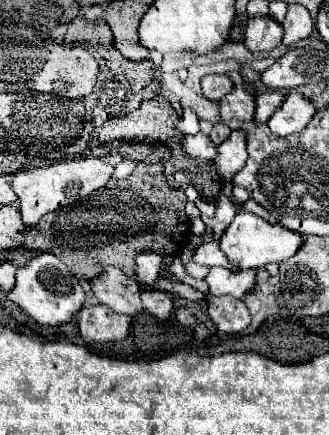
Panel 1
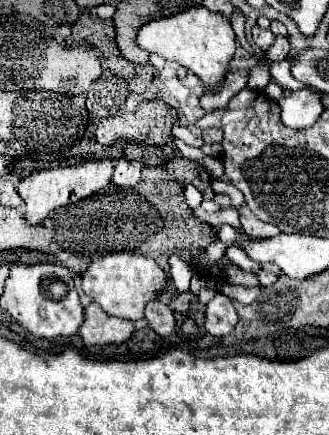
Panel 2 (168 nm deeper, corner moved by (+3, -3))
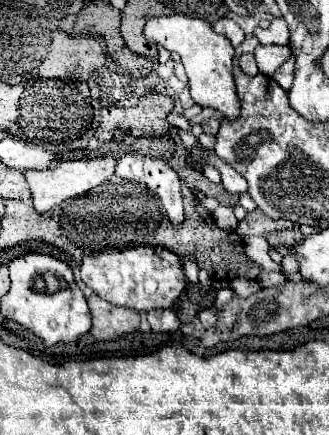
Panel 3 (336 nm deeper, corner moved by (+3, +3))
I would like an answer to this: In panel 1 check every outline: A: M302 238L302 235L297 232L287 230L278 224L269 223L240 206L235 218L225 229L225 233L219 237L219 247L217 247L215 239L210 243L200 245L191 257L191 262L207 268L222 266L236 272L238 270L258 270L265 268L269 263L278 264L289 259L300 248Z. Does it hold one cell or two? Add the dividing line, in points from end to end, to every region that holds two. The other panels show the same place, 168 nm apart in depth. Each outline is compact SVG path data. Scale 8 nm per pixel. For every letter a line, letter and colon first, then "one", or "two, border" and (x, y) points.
A: two, border (219, 246), (224, 256), (238, 269)

